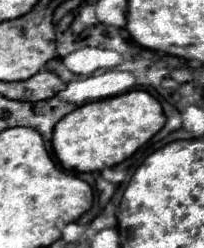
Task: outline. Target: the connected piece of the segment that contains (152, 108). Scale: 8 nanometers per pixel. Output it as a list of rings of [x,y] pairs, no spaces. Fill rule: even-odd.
[[[129,90],[113,98],[87,102],[63,116],[53,130],[53,150],[65,170],[101,172],[133,156],[163,124],[165,114],[159,100],[145,90]]]

